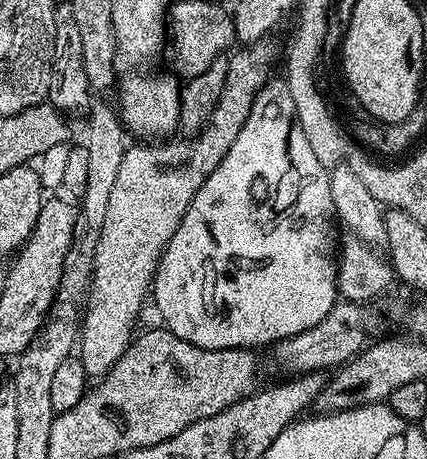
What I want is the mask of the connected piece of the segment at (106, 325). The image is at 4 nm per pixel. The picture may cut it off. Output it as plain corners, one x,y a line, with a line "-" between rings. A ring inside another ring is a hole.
266,41
252,43
243,46
243,51
235,50
229,56
228,77
224,77
224,89
216,109
210,114
209,123
197,135
138,145
142,147
127,146
124,161
120,161
120,170
116,173
116,182
112,185
112,194
108,197
108,213
104,213
104,221
96,231
98,240
94,243
94,257
92,253
92,290
84,300
84,314
80,319
80,358
87,376
106,376
112,365
124,357
135,338
134,322
142,311
142,302
145,299
147,302
151,294
158,263
176,229
180,229
180,221
184,221
188,205
192,205
192,197
196,197
196,193
200,193
200,185
212,177
212,169
216,169
224,157
228,157
228,149
232,149
236,137
240,137
240,129
244,129
244,121
248,121
248,113
252,113
256,97
275,74
274,51
268,44

